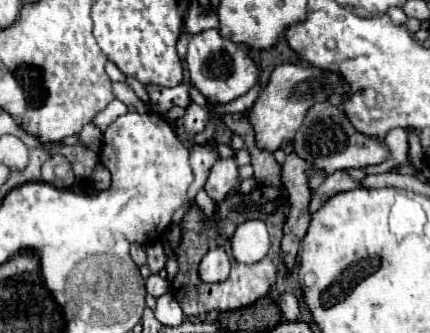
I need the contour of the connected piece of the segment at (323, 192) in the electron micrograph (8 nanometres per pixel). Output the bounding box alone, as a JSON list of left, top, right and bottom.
[308,172,360,214]

